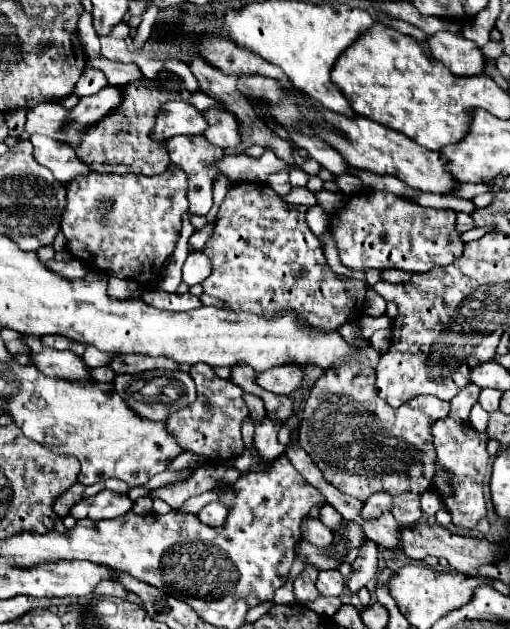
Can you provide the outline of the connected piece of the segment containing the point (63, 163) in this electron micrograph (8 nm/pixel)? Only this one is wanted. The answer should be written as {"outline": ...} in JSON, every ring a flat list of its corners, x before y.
{"outline":[[33,134,29,140,33,144,35,160,45,168,49,168,59,182,65,184,75,176,89,172,89,168,75,156,69,144,61,144,49,136,39,136,39,134]]}

